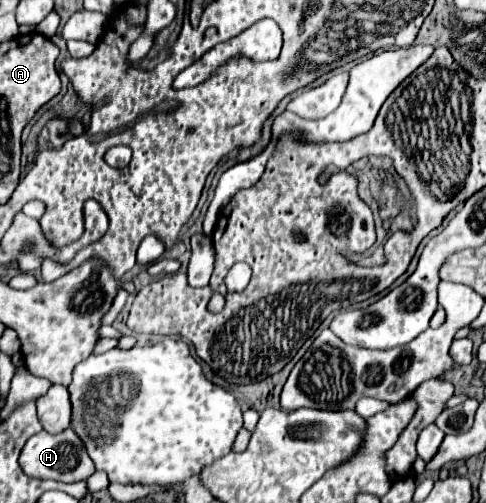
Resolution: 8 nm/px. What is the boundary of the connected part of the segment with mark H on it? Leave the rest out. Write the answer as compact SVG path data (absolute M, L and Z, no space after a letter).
M45 429L39 431L25 443L21 457L19 457L19 465L29 477L57 479L57 481L65 481L65 483L81 481L81 479L87 479L91 473L95 473L93 461L89 461L89 455L85 453L85 445L73 429L65 429L55 435Z

